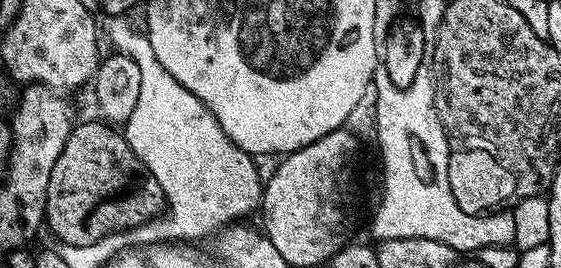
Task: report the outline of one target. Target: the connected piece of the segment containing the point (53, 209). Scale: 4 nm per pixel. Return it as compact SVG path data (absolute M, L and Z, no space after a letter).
M78 121L74 125L67 136L67 144L63 144L63 152L59 152L59 160L55 160L55 168L51 168L51 180L47 184L45 222L53 229L58 243L67 246L95 244L101 238L113 236L116 230L128 231L130 227L143 226L158 217L163 206L159 180L141 165L124 133L104 121L96 121Z

